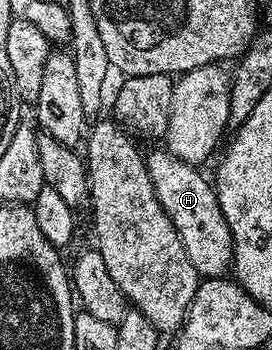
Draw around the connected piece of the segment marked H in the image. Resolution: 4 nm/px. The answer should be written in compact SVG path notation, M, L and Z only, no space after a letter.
M160 148L152 155L149 153L146 161L154 192L166 216L170 216L170 224L174 224L178 232L178 240L182 240L182 248L186 248L190 264L194 264L201 279L225 277L232 265L232 237L226 216L222 216L222 208L218 204L215 185L209 179L207 182L197 167L178 160L167 149Z

